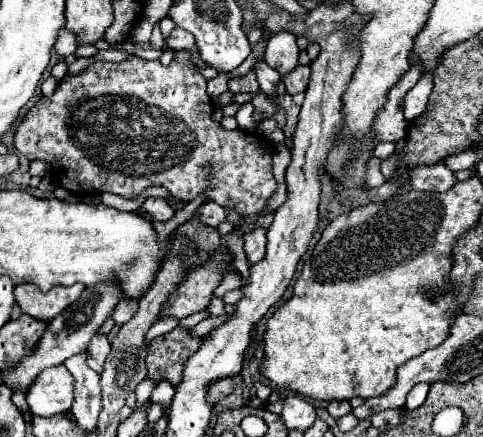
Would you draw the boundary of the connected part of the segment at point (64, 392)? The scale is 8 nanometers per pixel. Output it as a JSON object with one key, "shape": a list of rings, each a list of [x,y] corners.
{"shape":[[[63,365],[51,367],[35,379],[27,391],[29,411],[39,417],[53,417],[71,409],[71,375]]]}

